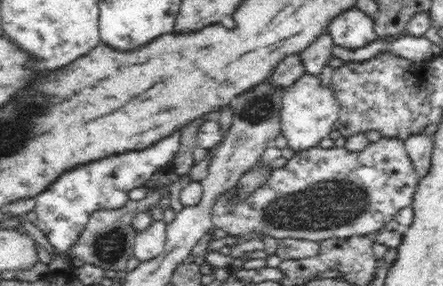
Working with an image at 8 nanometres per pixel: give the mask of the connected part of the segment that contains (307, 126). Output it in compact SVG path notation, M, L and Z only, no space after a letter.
M306 73L290 88L286 88L286 93L281 100L281 134L286 137L288 146L295 153L310 150L317 147L322 139L328 137L330 132L334 130L339 113L340 104L337 102L333 92L329 88L322 86L320 77Z

